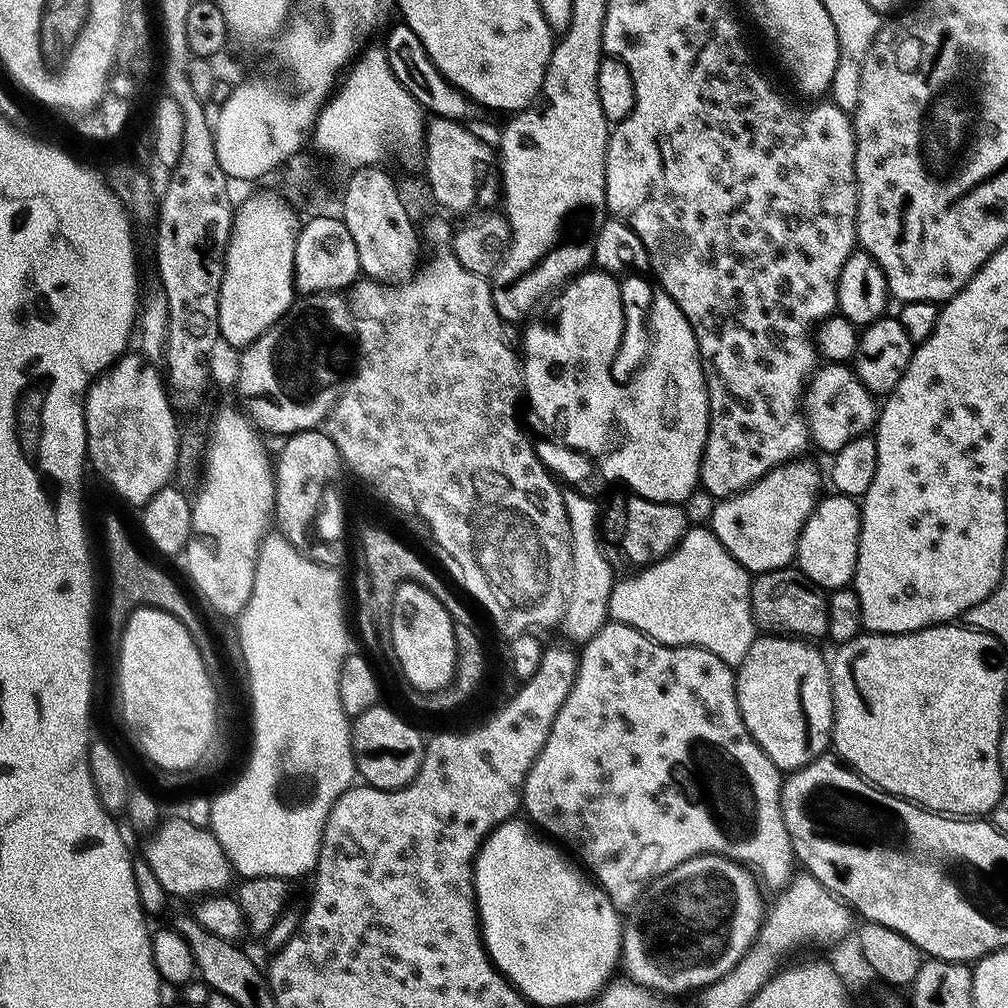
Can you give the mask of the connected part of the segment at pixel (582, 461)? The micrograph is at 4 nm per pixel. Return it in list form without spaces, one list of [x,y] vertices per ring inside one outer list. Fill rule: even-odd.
[[[584,270],[567,281],[547,301],[547,304],[549,303],[548,309],[541,316],[533,315],[523,325],[525,328],[524,352],[522,348],[522,367],[524,369],[526,404],[532,407],[533,414],[540,419],[540,424],[544,427],[544,432],[548,435],[549,442],[552,443],[549,448],[543,449],[541,447],[538,455],[543,460],[544,466],[549,472],[555,474],[561,481],[566,480],[564,482],[567,482],[569,485],[580,486],[583,480],[588,480],[591,476],[600,475],[604,480],[613,480],[616,484],[625,484],[628,487],[625,489],[629,493],[641,496],[647,500],[662,502],[663,504],[683,505],[684,501],[688,499],[688,495],[691,492],[697,491],[700,483],[700,463],[704,457],[704,447],[706,446],[706,438],[708,437],[708,387],[704,381],[704,367],[700,361],[700,351],[698,350],[696,335],[690,326],[690,322],[686,322],[682,310],[678,310],[674,298],[670,298],[670,294],[666,294],[664,288],[659,286],[653,287],[653,292],[648,296],[648,310],[642,314],[642,322],[646,324],[646,332],[652,336],[652,344],[654,344],[654,348],[652,348],[652,354],[654,354],[652,362],[654,364],[650,364],[650,372],[654,370],[652,374],[656,374],[656,370],[676,370],[676,374],[674,376],[652,376],[650,374],[650,382],[652,382],[650,386],[630,386],[630,374],[626,378],[616,378],[614,376],[614,348],[608,348],[608,346],[602,346],[600,348],[600,344],[616,344],[618,342],[618,338],[620,338],[620,334],[622,334],[624,326],[626,326],[626,318],[629,315],[626,309],[624,309],[624,292],[620,289],[620,284],[616,280],[619,279],[610,272]],[[666,356],[668,356],[668,362],[670,362],[668,368],[656,368],[658,366],[658,358],[660,360],[666,360]]]

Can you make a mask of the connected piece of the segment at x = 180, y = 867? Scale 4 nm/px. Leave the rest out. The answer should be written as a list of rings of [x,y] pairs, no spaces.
[[[187,818],[165,819],[146,841],[148,845],[142,852],[142,858],[150,870],[154,870],[154,878],[158,878],[169,897],[203,898],[209,894],[220,894],[225,891],[228,879],[234,876],[232,863],[228,861],[218,838],[208,828],[194,826]]]

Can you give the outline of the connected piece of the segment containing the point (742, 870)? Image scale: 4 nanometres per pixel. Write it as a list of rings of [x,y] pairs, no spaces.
[[[713,852],[681,860],[670,871],[656,877],[647,885],[648,893],[645,896],[643,893],[631,905],[629,912],[632,913],[623,917],[624,937],[620,947],[623,975],[653,994],[680,996],[683,992],[699,993],[700,989],[708,988],[730,974],[752,949],[764,922],[766,903],[760,897],[761,885],[757,882],[757,877],[745,865],[727,860],[725,856],[715,856]]]

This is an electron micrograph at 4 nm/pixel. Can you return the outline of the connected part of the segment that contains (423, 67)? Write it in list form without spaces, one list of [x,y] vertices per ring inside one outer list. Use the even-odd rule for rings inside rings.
[[[403,22],[394,24],[387,29],[388,37],[382,41],[383,50],[388,55],[390,62],[390,70],[394,70],[394,78],[398,78],[398,82],[402,82],[402,86],[419,102],[425,113],[431,114],[433,117],[441,116],[461,122],[467,121],[467,116],[471,114],[472,108],[474,109],[473,101],[469,100],[462,89],[455,88],[440,73],[438,66],[434,66],[430,54],[426,54],[426,50],[422,46],[418,34],[414,34],[414,30],[410,30],[408,24]]]

